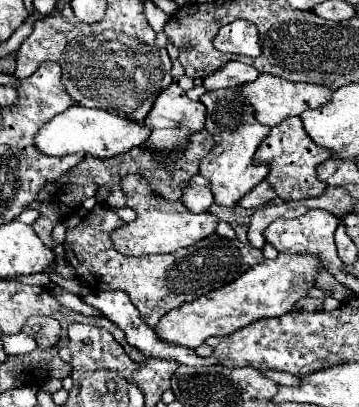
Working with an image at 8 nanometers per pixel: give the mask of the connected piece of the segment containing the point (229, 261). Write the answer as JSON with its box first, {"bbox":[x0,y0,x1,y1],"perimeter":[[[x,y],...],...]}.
{"bbox":[64,204,262,328],"perimeter":[[[96,204],[94,210],[72,230],[66,230],[64,250],[66,260],[74,266],[76,278],[82,280],[90,290],[122,290],[130,296],[132,304],[138,308],[146,324],[152,328],[158,320],[172,308],[182,306],[184,302],[196,300],[198,296],[222,288],[224,284],[234,282],[242,272],[250,270],[254,264],[262,262],[262,250],[252,244],[242,244],[240,240],[228,240],[218,234],[210,234],[208,238],[170,252],[162,256],[122,256],[110,244],[110,234],[124,222],[116,212],[108,208],[108,204]]]}

